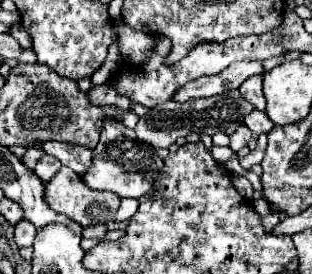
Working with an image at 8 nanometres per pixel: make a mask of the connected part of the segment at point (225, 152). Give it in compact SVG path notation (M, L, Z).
M216 146L211 147L211 154L218 163L225 163L233 155L237 155L229 146Z

